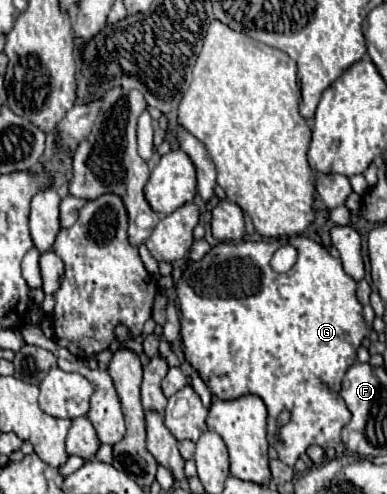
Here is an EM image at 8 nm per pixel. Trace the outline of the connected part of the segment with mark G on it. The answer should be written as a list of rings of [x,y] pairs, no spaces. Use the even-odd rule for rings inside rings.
[[[297,235],[289,237],[289,245],[299,251],[297,263],[289,273],[275,273],[271,269],[271,257],[279,245],[281,241],[241,241],[237,245],[217,243],[203,259],[191,261],[183,269],[175,291],[181,311],[185,359],[217,399],[233,401],[249,393],[261,397],[269,411],[267,441],[277,449],[279,459],[293,467],[313,441],[323,449],[337,447],[341,443],[341,431],[351,419],[351,411],[339,395],[341,379],[357,361],[357,349],[369,331],[363,319],[363,307],[355,295],[357,281],[343,271],[339,259],[331,257],[329,251],[313,239]],[[281,409],[291,413],[285,425],[277,423]]]

